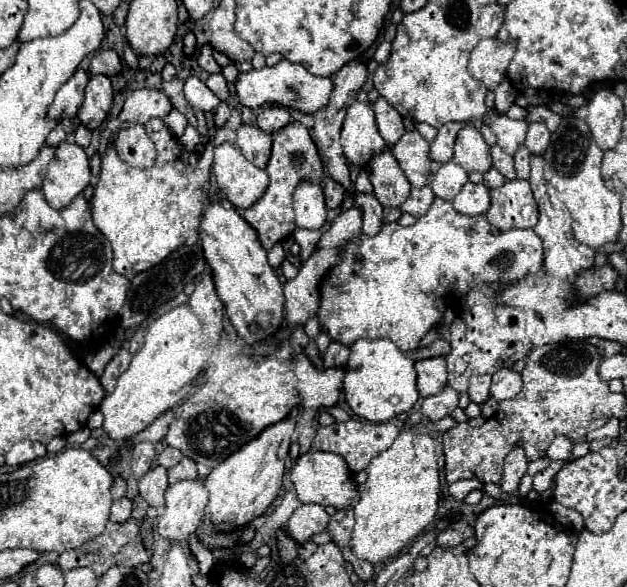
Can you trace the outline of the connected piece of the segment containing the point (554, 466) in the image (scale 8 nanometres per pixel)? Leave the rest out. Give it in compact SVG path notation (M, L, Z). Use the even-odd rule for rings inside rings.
M551 462L543 472L539 472L539 474L535 474L533 476L533 488L539 492L539 494L543 494L543 492L547 492L551 486L553 486L553 478L555 478L555 474L563 468L563 464L567 464L567 462Z

